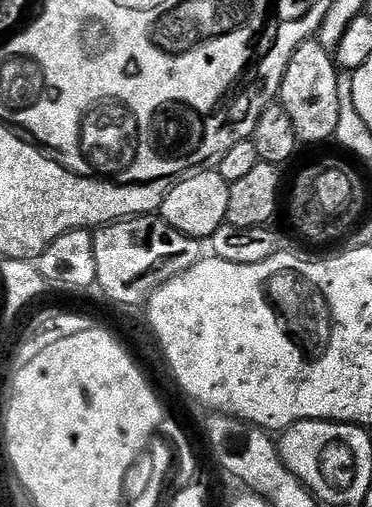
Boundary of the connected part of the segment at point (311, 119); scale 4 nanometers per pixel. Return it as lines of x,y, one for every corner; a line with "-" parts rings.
309,40
301,44
290,58
278,95
279,105
283,106
294,126
300,144
324,142
335,139
338,128
338,84
341,71
336,59
319,40

